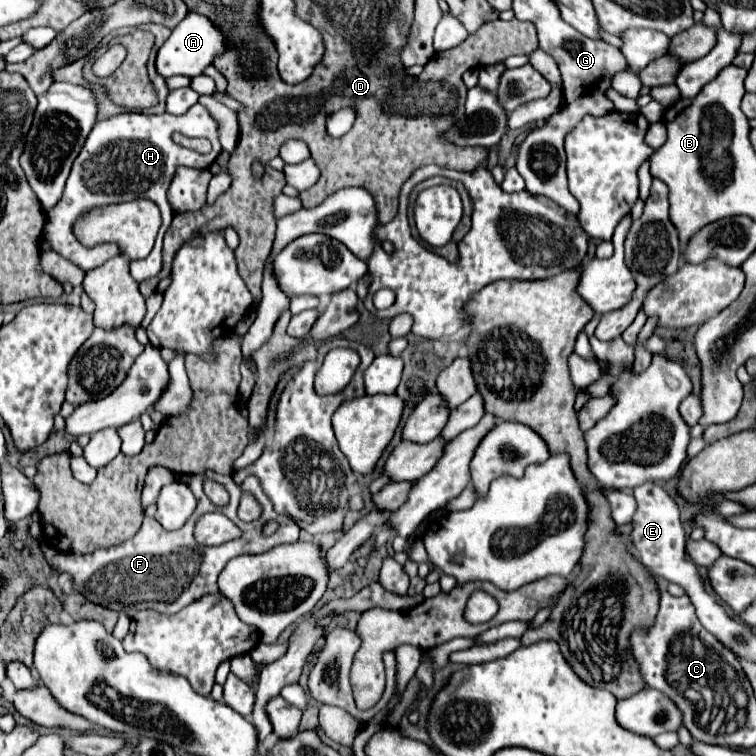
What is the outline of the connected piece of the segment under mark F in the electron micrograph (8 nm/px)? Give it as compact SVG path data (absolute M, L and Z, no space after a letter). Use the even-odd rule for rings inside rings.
M206 471L206 475L214 481L218 481L228 491L230 500L226 507L214 505L204 495L204 489L202 489L204 475L192 475L188 487L194 493L198 505L182 529L166 531L156 519L146 517L142 523L142 529L134 535L134 539L128 539L128 541L114 545L114 547L108 547L108 549L98 549L98 551L88 553L88 555L68 555L64 551L56 551L56 547L44 545L42 553L44 553L46 561L52 565L54 571L68 573L74 581L74 589L96 605L102 605L106 609L118 609L124 613L136 613L140 609L156 609L160 613L170 615L170 613L180 611L188 603L196 601L200 595L218 593L216 591L216 575L220 575L220 571L226 567L228 559L232 559L236 555L262 553L262 551L268 551L276 545L298 541L300 527L296 525L296 521L286 517L286 515L278 515L274 511L270 499L262 493L260 483L254 477L248 477L244 483L237 485L231 476L216 475L214 471ZM244 491L252 493L258 499L258 503L264 505L264 515L256 521L250 521L250 523L240 521L237 515L240 498ZM210 511L224 513L228 519L232 519L244 531L244 537L236 539L236 541L226 541L226 543L216 545L216 547L200 547L202 561L200 561L200 567L196 569L196 541L194 541L192 531L194 531L196 519L204 513L210 513ZM270 519L278 521L280 529L274 535L264 537L262 525Z

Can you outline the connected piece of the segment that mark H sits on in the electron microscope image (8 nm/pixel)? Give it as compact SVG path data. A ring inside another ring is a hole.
M200 103L192 105L184 115L120 113L106 121L98 121L92 127L80 155L76 157L72 165L70 177L66 181L60 201L56 203L56 207L46 211L46 223L44 223L44 233L42 233L44 241L50 245L52 251L56 251L60 257L68 259L82 271L96 269L111 257L119 255L121 249L116 243L100 243L94 247L82 245L72 231L74 223L94 207L104 207L104 205L124 203L124 201L134 201L134 199L150 199L160 207L162 225L160 225L152 253L146 259L132 261L130 271L138 283L158 275L162 269L162 237L174 217L166 199L168 183L172 181L172 175L176 167L180 165L194 167L194 169L208 169L220 155L220 149L222 147L218 143L216 123ZM173 133L182 133L186 137L198 138L202 141L210 139L212 151L208 155L200 155L196 151L184 149L172 141Z

